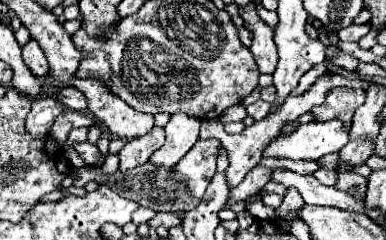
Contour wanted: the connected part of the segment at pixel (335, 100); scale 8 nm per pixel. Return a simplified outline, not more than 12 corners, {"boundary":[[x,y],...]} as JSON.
{"boundary":[[335,87],[311,109],[315,121],[339,119],[351,127],[367,91]]}

